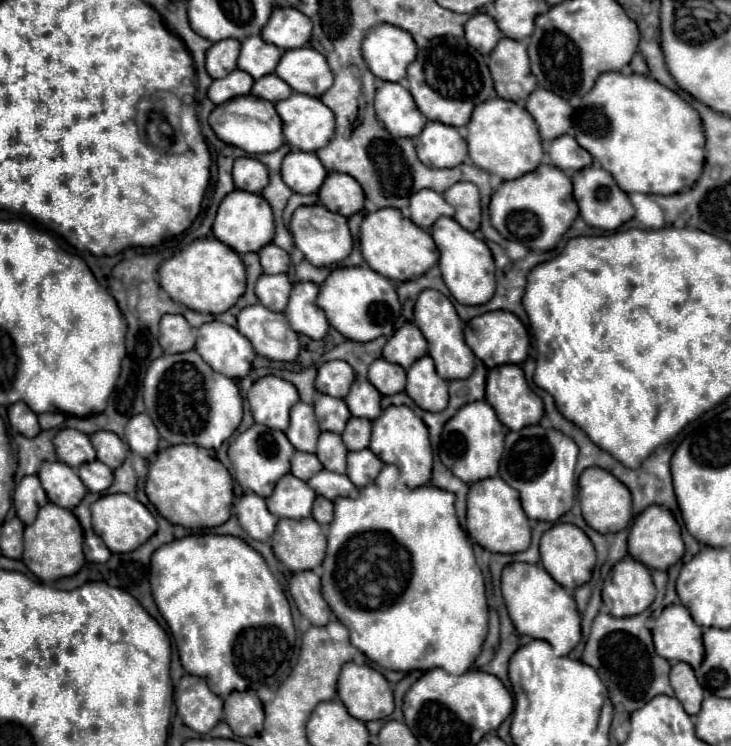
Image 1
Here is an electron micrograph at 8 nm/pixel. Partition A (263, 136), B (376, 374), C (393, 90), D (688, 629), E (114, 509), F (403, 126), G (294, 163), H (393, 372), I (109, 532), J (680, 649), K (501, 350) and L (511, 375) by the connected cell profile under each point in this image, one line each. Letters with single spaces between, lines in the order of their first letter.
A
B H
C F
D J
E I
G
K
L

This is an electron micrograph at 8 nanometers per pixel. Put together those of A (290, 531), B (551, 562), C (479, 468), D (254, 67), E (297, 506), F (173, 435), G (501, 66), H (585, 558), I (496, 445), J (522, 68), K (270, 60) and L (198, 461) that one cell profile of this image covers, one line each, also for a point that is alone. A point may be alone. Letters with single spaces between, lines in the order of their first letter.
A
B H
C I
D K
E
F
G J
L

